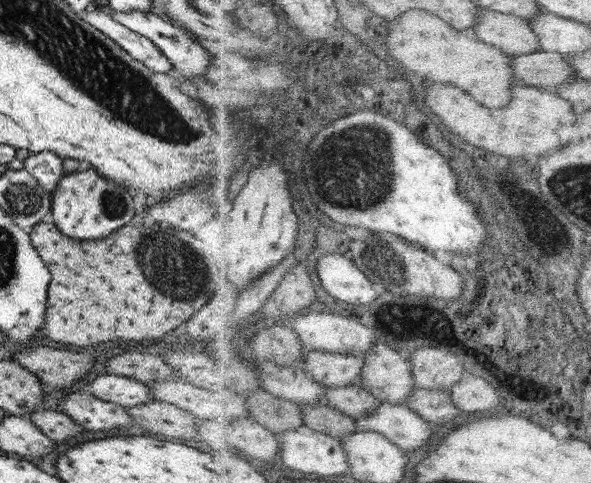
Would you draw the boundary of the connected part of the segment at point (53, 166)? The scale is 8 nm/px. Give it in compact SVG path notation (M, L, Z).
M43 151L28 155L23 160L25 169L49 194L53 192L57 182L62 177L62 158L54 152Z

